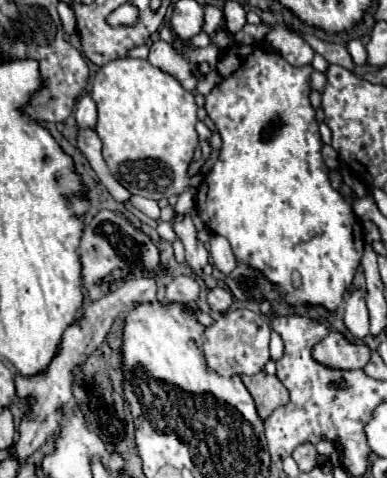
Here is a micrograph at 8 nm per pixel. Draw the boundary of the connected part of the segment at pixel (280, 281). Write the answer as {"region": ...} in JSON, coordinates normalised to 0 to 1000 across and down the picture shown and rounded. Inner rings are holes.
{"region":[[[597,94],[581,107],[571,107],[566,128],[561,128],[566,174],[535,199],[530,228],[535,228],[540,249],[556,257],[556,266],[561,266],[571,291],[576,291],[576,308],[571,308],[566,333],[556,337],[550,354],[535,362],[535,370],[519,383],[519,400],[509,404],[509,446],[525,458],[525,467],[540,475],[545,487],[571,492],[571,496],[581,496],[597,508],[602,529],[607,529],[607,538],[618,546],[643,550],[649,559],[664,559],[669,567],[685,567],[685,579],[700,592],[716,592],[716,605],[736,605],[742,609],[736,613],[736,630],[747,638],[814,634],[814,638],[835,638],[835,642],[866,651],[881,638],[886,617],[902,605],[902,596],[912,588],[912,575],[917,575],[917,567],[922,567],[922,559],[933,550],[938,513],[943,508],[938,508],[938,471],[933,471],[928,454],[912,446],[912,437],[886,416],[886,408],[871,395],[860,395],[855,383],[850,383],[850,354],[845,354],[845,345],[835,341],[835,328],[829,328],[835,295],[829,295],[829,282],[824,282],[819,249],[814,249],[814,228],[804,224],[804,211],[798,211],[798,195],[804,195],[804,169],[798,165],[804,165],[804,153],[809,153],[804,136],[757,140],[721,111],[690,107],[674,94]],[[757,571],[767,571],[778,579],[773,609],[762,609]]]}

